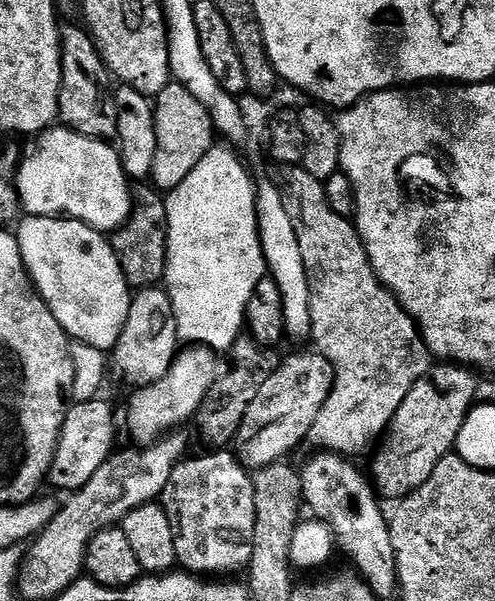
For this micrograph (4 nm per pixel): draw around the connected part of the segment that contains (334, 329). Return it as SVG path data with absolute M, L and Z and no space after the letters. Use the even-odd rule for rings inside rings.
M301 165L290 166L286 171L289 172L283 182L285 204L291 225L295 225L295 237L299 237L299 253L303 253L303 269L307 269L307 285L311 289L311 343L318 353L331 361L333 370L333 388L323 409L319 409L319 417L315 417L315 425L311 425L308 442L314 443L314 448L353 457L372 439L380 440L386 434L399 405L403 405L403 397L428 376L429 347L417 330L417 323L377 280L354 220L331 209L324 182L311 177Z

